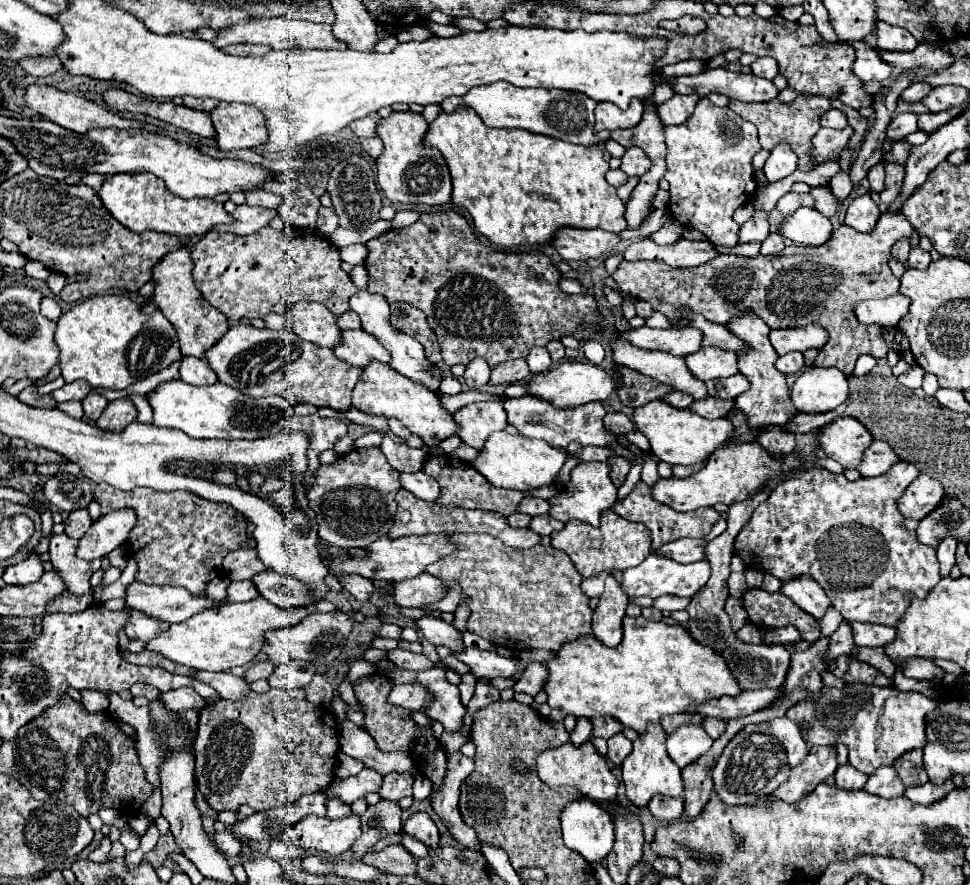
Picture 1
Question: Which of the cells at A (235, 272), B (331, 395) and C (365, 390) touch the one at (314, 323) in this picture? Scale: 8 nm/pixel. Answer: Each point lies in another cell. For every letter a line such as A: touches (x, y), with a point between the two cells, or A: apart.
A: touches (318, 302)
B: touches (307, 340)
C: apart

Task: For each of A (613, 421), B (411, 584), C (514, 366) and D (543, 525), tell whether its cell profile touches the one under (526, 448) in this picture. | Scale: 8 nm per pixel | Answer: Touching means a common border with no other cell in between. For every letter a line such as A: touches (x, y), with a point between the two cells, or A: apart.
A: apart
B: apart
C: apart
D: apart

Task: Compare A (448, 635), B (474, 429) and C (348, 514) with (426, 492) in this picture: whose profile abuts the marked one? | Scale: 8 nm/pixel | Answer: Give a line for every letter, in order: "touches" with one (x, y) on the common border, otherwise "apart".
A: apart
B: apart
C: touches (400, 481)

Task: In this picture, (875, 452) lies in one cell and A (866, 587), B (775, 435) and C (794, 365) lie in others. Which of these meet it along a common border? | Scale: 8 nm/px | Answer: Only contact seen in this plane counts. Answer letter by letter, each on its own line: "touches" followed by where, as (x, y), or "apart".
A: touches (881, 473)
B: apart
C: apart

